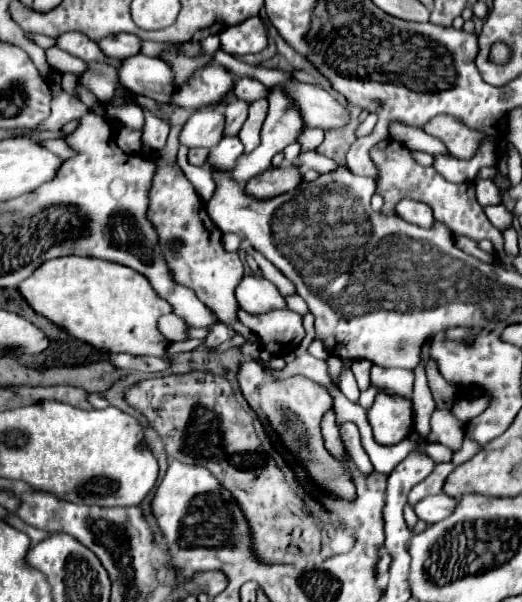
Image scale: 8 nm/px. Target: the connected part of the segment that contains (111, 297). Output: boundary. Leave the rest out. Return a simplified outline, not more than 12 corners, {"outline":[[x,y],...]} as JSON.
{"outline":[[47,260],[17,288],[103,352],[163,356],[171,306],[139,272]]}

